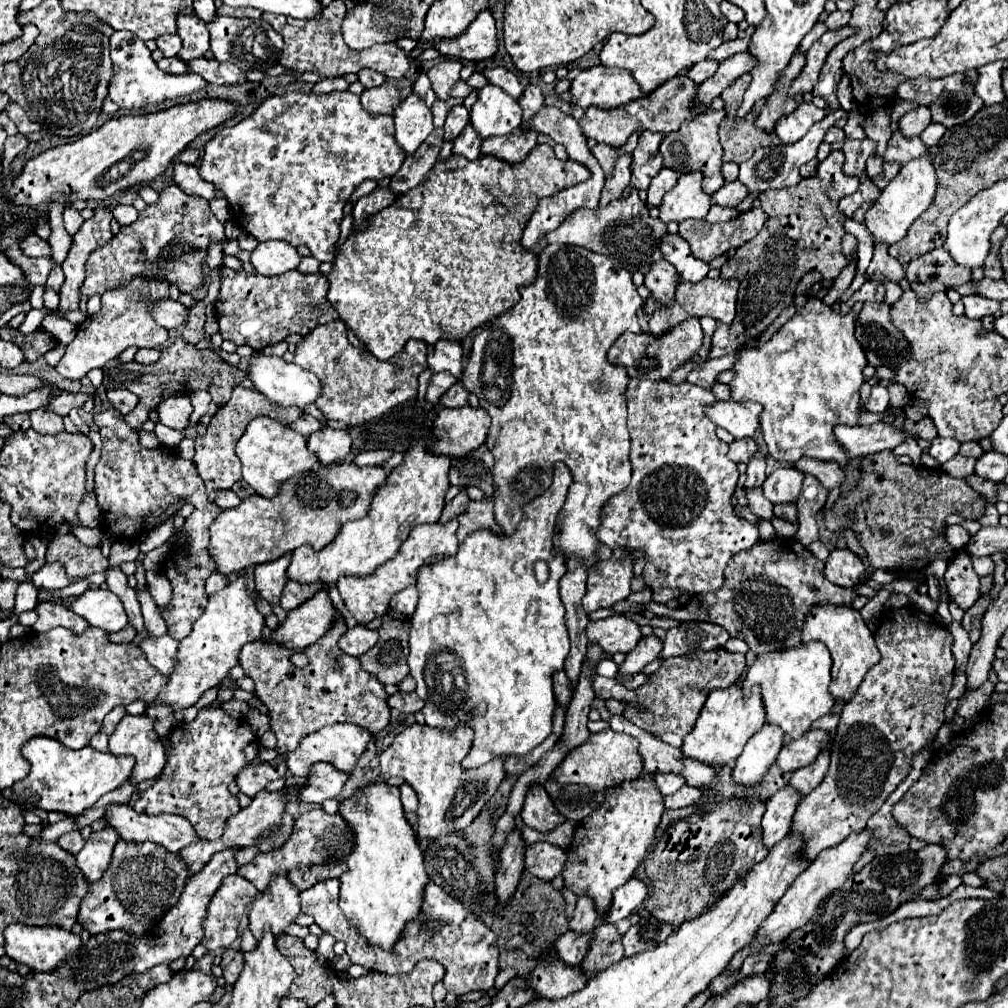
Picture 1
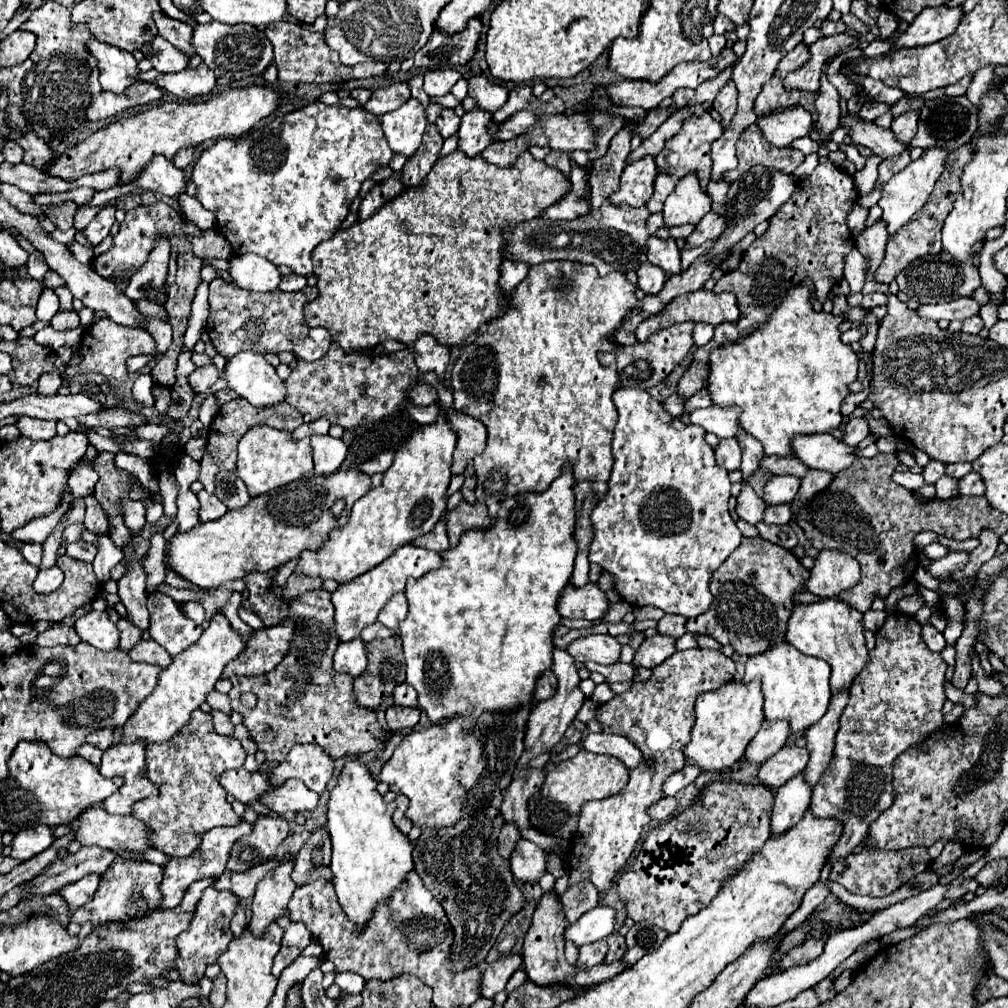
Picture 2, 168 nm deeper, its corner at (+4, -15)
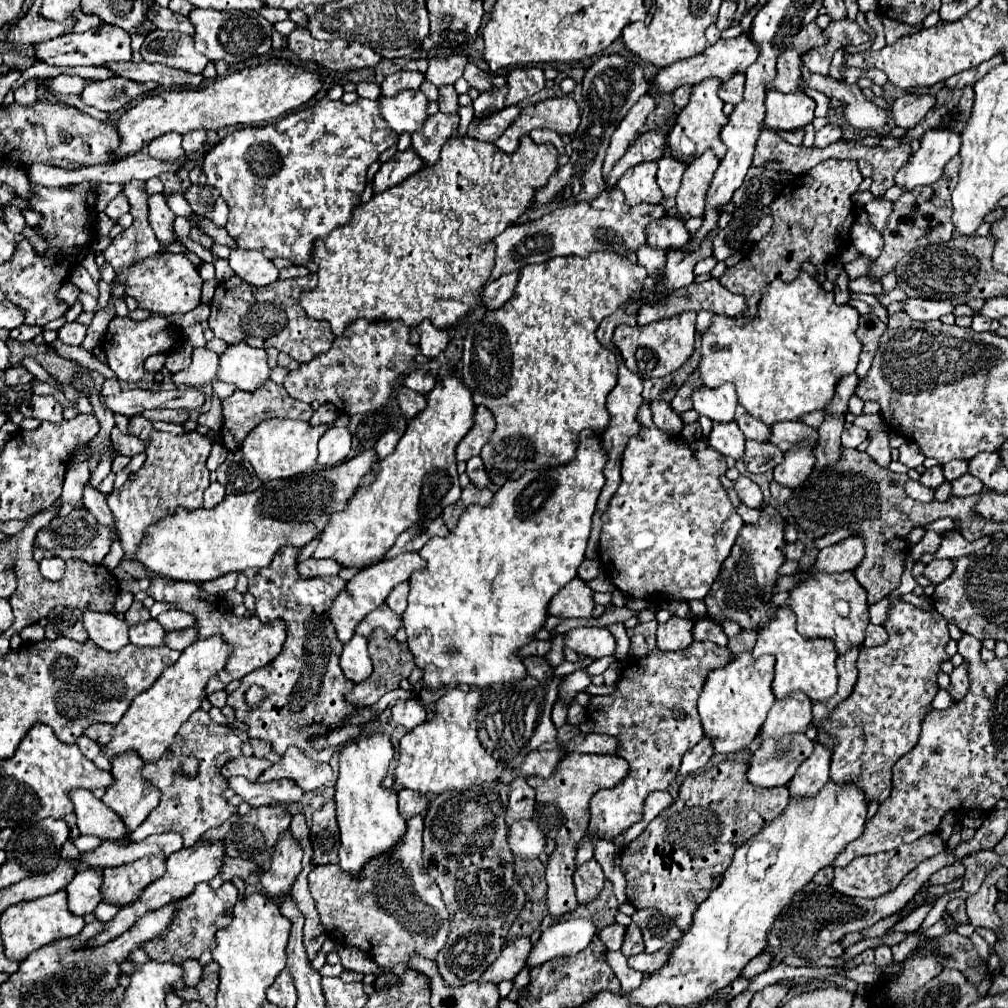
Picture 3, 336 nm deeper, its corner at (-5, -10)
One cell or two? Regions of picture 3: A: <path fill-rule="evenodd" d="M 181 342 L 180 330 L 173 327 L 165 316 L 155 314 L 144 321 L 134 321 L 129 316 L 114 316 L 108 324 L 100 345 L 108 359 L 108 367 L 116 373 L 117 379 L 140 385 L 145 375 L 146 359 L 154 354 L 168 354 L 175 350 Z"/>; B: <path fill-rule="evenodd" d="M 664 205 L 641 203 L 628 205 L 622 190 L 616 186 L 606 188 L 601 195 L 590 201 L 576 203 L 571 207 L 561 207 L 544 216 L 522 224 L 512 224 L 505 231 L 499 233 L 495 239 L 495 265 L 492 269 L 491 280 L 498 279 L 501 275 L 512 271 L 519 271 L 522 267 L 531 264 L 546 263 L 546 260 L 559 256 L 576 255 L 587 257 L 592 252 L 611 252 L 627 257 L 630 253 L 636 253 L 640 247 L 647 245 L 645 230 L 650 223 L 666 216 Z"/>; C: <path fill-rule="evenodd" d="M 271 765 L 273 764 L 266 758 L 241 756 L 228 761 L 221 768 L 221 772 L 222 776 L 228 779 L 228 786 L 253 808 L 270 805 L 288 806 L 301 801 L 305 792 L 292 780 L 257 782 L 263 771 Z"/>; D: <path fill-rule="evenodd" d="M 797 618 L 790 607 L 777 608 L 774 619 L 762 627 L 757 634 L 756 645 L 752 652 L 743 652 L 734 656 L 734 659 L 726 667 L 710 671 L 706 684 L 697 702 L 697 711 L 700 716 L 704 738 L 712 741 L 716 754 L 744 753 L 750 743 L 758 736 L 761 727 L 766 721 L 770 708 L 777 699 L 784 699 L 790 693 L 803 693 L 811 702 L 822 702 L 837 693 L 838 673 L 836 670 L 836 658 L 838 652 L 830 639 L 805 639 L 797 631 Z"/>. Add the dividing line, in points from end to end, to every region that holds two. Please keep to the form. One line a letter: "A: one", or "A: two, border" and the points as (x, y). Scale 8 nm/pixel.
A: one
B: one
C: two, border (228, 779), (240, 775), (256, 782)
D: two, border (751, 652), (756, 658), (764, 654), (770, 654), (774, 658), (771, 691), (776, 699)

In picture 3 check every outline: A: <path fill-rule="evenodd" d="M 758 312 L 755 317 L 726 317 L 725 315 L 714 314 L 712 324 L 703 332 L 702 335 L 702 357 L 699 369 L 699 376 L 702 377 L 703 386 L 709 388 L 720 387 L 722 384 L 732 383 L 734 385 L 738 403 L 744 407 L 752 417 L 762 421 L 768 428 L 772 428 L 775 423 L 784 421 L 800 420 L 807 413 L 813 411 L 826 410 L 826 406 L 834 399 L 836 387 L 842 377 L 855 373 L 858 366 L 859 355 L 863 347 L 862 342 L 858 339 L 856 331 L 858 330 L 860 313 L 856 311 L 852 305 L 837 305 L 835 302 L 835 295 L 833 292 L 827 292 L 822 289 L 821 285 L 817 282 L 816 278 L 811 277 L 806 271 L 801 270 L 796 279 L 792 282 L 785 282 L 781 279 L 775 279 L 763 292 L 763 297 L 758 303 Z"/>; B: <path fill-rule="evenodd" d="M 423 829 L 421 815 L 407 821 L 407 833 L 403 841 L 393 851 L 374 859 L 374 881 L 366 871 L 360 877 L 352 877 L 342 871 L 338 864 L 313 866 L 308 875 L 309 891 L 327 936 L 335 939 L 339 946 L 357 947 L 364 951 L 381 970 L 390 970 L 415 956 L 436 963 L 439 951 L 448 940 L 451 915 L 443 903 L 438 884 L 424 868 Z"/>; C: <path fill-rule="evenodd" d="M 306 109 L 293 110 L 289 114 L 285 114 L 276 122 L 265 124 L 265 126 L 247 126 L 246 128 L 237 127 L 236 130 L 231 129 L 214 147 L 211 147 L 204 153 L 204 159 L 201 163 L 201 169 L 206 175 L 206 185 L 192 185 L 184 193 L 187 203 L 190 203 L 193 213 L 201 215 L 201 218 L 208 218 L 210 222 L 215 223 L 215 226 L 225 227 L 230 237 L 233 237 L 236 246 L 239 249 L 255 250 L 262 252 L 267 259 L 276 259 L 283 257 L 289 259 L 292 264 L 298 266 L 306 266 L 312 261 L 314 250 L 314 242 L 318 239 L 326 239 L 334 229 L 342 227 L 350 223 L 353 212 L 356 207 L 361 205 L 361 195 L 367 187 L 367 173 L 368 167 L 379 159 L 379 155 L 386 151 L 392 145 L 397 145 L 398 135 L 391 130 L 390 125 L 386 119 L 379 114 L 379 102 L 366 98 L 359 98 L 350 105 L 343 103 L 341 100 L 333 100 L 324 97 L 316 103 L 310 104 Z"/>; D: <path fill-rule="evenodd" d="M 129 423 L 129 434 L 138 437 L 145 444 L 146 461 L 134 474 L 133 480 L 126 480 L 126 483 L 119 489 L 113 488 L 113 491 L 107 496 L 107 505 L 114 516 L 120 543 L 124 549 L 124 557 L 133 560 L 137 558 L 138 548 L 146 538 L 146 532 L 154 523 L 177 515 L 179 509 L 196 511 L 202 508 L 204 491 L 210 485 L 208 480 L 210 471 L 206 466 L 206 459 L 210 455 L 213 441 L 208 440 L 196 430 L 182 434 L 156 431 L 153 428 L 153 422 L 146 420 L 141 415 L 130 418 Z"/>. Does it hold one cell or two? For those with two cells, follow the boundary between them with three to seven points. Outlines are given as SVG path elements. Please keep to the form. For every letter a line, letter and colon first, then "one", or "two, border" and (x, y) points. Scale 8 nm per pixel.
A: one
B: one
C: two, border (207, 184), (219, 192), (227, 206), (228, 213), (225, 226)
D: one

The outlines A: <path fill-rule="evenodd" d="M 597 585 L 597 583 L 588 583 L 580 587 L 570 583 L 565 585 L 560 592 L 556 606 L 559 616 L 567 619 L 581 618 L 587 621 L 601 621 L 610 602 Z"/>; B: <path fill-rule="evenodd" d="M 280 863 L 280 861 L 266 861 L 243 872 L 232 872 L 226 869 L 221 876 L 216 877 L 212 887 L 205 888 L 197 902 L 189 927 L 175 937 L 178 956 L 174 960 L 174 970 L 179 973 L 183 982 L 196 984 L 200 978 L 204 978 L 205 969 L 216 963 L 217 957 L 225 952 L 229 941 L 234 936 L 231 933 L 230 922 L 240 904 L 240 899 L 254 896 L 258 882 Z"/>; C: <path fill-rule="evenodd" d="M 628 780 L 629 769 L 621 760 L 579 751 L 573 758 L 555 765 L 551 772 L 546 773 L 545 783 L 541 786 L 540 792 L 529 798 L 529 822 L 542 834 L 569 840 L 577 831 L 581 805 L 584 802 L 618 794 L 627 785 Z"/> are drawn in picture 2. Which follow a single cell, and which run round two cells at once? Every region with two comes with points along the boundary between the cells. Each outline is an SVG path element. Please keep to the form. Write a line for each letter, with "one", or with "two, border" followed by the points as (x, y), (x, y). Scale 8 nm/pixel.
A: one
B: two, border (212, 887), (218, 890), (229, 890), (239, 899)
C: one

